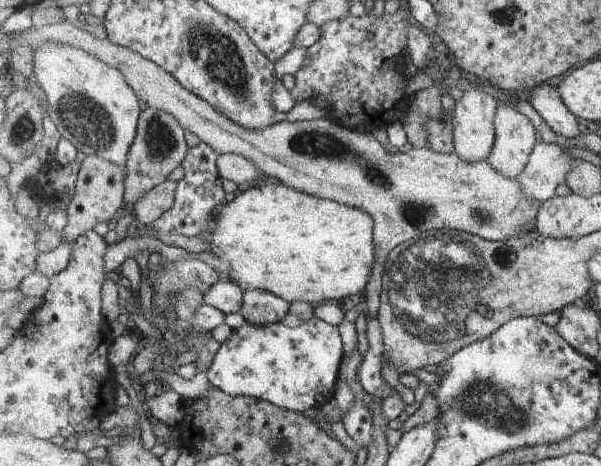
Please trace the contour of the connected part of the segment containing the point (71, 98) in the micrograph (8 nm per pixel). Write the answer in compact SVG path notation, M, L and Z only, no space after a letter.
M47 41L33 52L36 83L47 95L47 115L60 136L70 141L82 157L95 154L127 167L142 111L139 96L123 72L67 43Z

